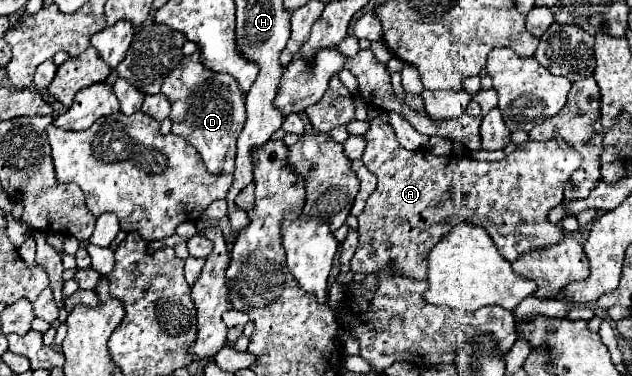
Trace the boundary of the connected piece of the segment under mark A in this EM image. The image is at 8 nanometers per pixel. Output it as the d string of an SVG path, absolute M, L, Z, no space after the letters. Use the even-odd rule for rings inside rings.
M379 117L370 122L370 128L363 135L365 139L365 151L361 161L365 167L379 179L377 189L367 199L367 205L363 213L359 215L359 247L351 259L351 271L353 273L377 273L387 267L387 263L393 261L393 273L413 277L413 279L425 279L425 261L429 255L429 247L437 243L451 227L459 223L471 223L477 227L483 227L491 239L497 245L497 251L507 261L517 261L519 255L537 249L547 247L563 239L563 229L547 221L547 211L557 207L563 201L563 189L565 183L571 179L573 171L581 165L581 155L565 143L565 139L549 139L549 141L525 141L523 145L517 145L513 153L509 153L505 159L495 163L475 161L471 157L457 157L457 155L443 155L437 157L429 153L427 149L409 151L401 147L395 139L395 133L389 131L389 123L385 123Z

